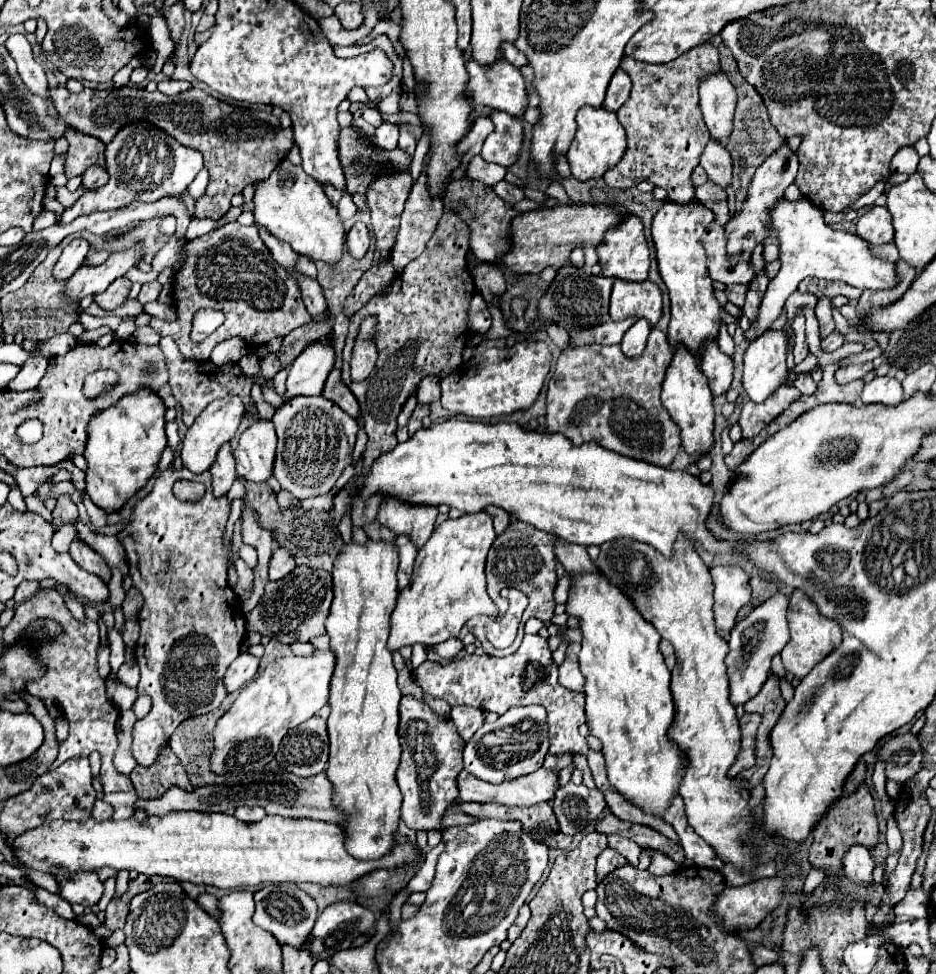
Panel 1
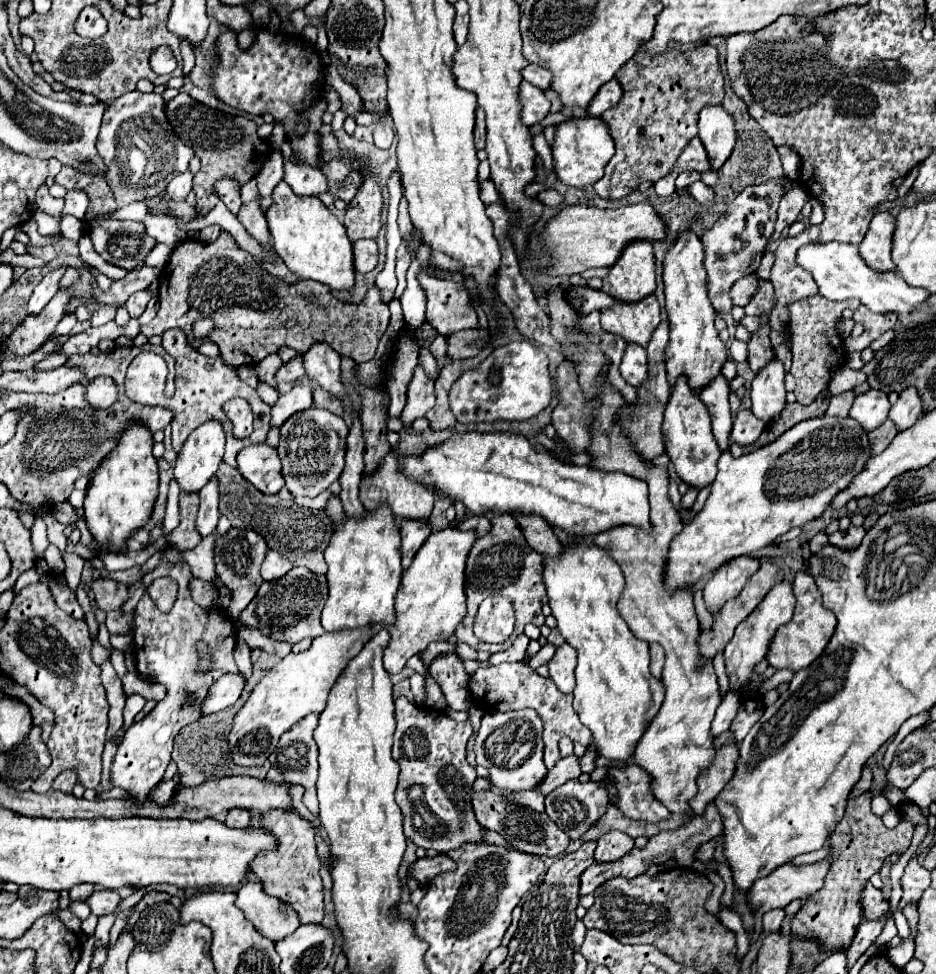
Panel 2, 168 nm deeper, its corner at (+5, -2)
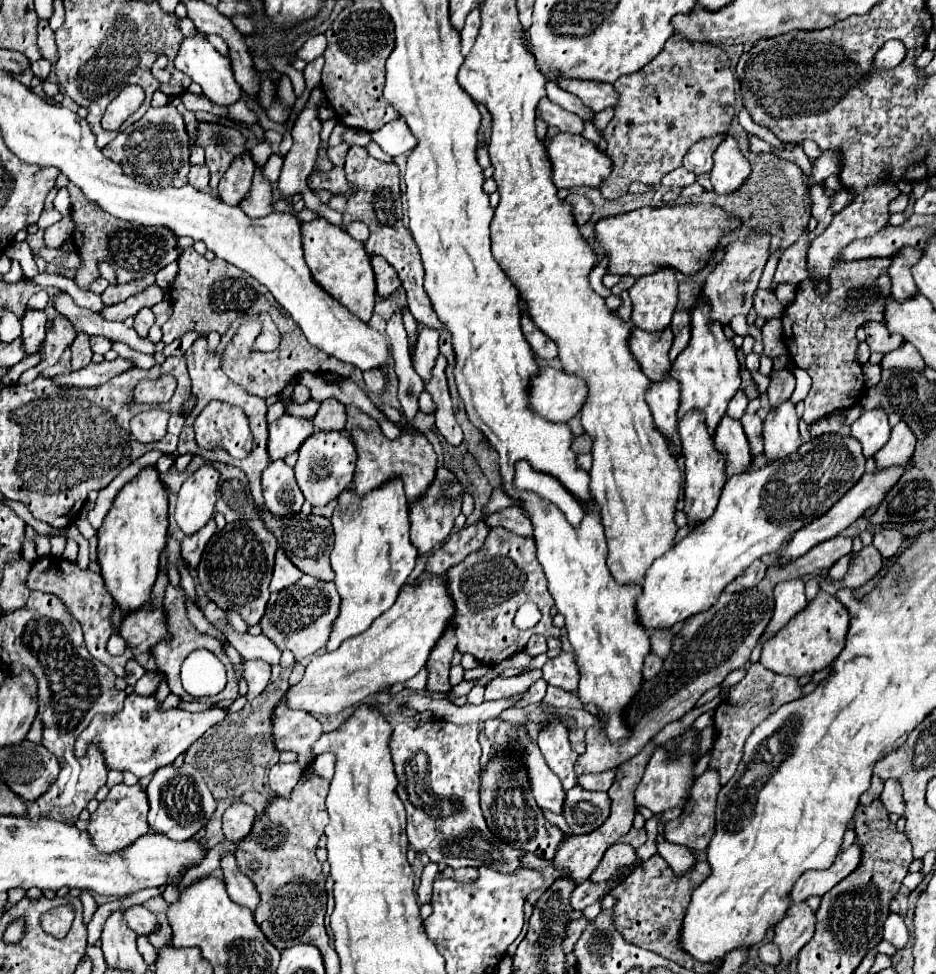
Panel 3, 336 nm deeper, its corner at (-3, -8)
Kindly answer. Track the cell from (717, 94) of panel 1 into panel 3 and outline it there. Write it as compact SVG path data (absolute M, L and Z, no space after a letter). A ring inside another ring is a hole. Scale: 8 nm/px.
M724 136L720 146L714 150L714 168L710 172L714 192L726 194L740 188L748 174L750 162L740 152L738 140L734 136Z

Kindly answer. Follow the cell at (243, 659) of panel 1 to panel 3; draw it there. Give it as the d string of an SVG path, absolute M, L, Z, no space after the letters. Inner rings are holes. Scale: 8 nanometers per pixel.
M130 694L124 700L122 712L112 718L96 716L90 726L76 740L76 756L84 756L90 742L100 744L108 768L130 770L138 778L156 772L162 766L172 764L192 742L196 742L210 726L222 722L228 716L228 708L208 708L202 712L184 712L180 708L170 708L166 712L158 710L158 700L152 696Z

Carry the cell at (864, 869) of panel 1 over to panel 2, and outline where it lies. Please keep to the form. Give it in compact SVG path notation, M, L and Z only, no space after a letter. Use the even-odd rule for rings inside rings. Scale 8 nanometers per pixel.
M866 884L862 890L862 906L866 920L878 920L880 916L890 916L890 904L884 900L882 892L876 890L872 884Z

